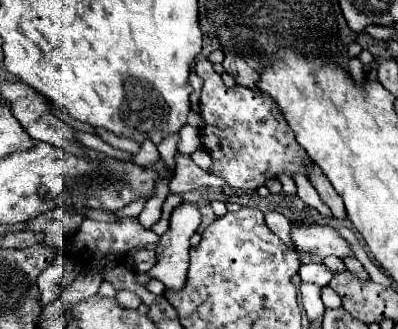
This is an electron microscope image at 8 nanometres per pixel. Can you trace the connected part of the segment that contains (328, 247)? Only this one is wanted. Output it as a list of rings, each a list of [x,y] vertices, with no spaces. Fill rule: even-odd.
[[[296,223],[296,225],[292,225],[290,237],[298,251],[304,251],[304,253],[310,253],[316,257],[336,255],[342,259],[346,255],[352,255],[350,245],[330,225]]]

